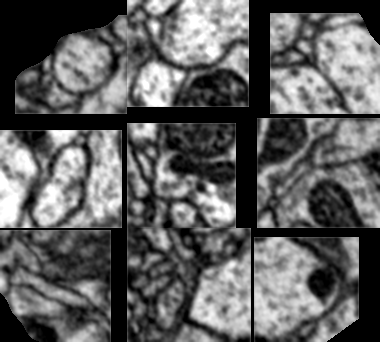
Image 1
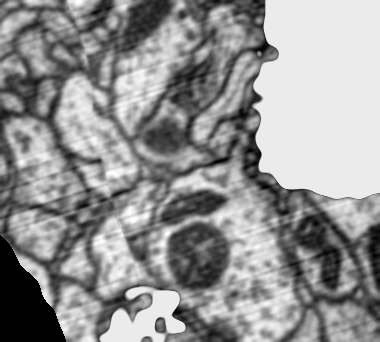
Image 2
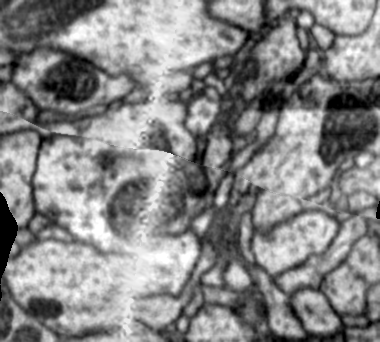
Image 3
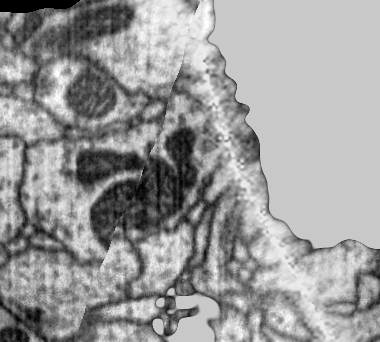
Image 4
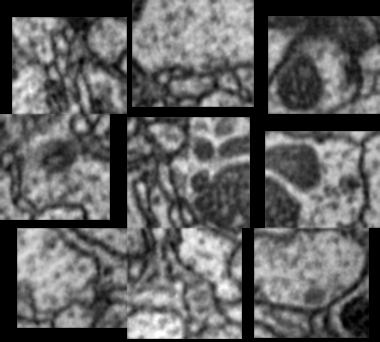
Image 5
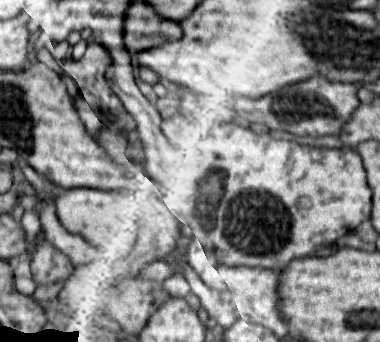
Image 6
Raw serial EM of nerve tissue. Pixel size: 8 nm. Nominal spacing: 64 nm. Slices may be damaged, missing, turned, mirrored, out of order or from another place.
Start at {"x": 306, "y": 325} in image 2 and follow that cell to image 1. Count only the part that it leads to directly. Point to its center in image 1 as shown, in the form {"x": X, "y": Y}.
{"x": 376, "y": 80}

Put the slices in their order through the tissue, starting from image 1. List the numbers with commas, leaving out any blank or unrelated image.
1, 5, 4, 3, 6, 2

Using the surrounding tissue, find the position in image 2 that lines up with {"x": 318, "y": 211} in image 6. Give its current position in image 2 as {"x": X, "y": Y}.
{"x": 235, "y": 304}

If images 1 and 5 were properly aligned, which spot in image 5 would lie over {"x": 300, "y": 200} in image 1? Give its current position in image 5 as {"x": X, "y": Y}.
{"x": 275, "y": 103}

